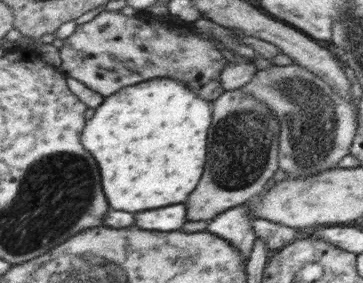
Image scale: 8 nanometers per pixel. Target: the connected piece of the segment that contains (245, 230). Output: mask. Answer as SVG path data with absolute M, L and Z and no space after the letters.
M238 205L215 216L215 220L211 220L205 230L229 241L243 256L248 257L256 238L251 220L249 214L247 214L247 208Z

